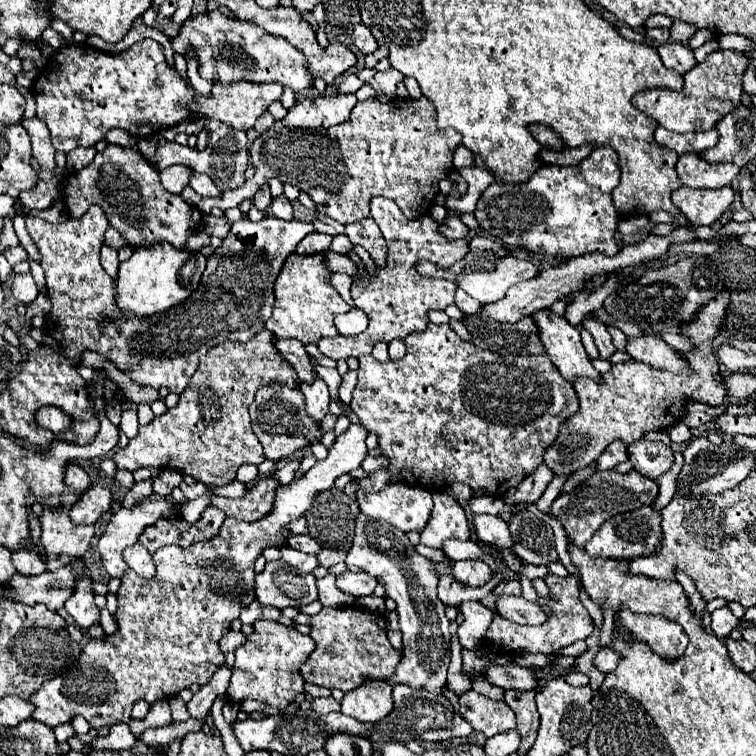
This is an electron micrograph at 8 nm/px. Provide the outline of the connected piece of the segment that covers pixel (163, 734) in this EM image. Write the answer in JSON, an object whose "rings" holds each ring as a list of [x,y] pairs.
{"rings":[[[188,719],[188,721],[180,721],[178,725],[170,723],[170,725],[166,725],[166,727],[146,729],[146,731],[142,733],[140,741],[142,741],[142,743],[146,743],[148,747],[162,749],[162,753],[166,753],[166,751],[168,751],[168,747],[170,747],[176,739],[184,737],[188,731],[200,731],[204,721],[206,721],[206,719],[202,719],[202,721],[198,721],[198,719]]]}

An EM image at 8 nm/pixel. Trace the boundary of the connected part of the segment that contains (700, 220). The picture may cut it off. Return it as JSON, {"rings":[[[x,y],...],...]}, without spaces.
{"rings":[[[682,185],[672,193],[672,201],[692,225],[712,225],[734,201],[734,189],[690,189]]]}

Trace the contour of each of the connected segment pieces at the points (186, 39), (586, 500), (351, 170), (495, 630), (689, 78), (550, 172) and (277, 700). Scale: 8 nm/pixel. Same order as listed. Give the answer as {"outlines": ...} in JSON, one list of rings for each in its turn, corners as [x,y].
{"outlines":[[[[208,11],[188,17],[180,27],[180,33],[170,43],[174,53],[178,55],[196,53],[198,73],[210,83],[222,81],[222,85],[230,85],[230,81],[276,81],[284,87],[290,87],[294,93],[312,87],[310,77],[306,73],[306,59],[296,47],[292,47],[282,37],[266,33],[254,23],[226,17],[220,11]]],[[[636,469],[630,473],[616,473],[616,471],[596,471],[588,481],[574,487],[570,493],[562,493],[554,503],[550,513],[562,523],[566,529],[568,541],[572,541],[578,547],[584,547],[586,541],[598,531],[598,527],[610,519],[612,515],[634,511],[642,505],[652,503],[658,497],[658,485],[656,481],[642,477]]],[[[426,97],[392,99],[390,103],[380,103],[376,99],[358,101],[358,111],[350,113],[350,121],[336,125],[336,133],[320,133],[318,129],[284,127],[280,121],[276,121],[272,127],[272,133],[270,131],[262,133],[250,147],[252,165],[256,167],[254,177],[248,179],[238,189],[224,191],[222,199],[202,199],[198,209],[200,213],[208,215],[212,207],[218,207],[222,211],[228,207],[238,207],[244,199],[252,199],[254,193],[260,189],[260,185],[268,183],[268,179],[278,177],[280,181],[286,181],[298,187],[300,191],[308,193],[308,197],[314,201],[320,213],[336,219],[342,225],[350,225],[368,217],[368,203],[376,195],[396,201],[408,219],[418,219],[418,217],[424,217],[428,209],[436,203],[436,197],[440,195],[438,183],[452,171],[452,153],[456,145],[460,145],[460,139],[462,137],[458,137],[454,129],[436,127],[436,113]]],[[[548,573],[544,577],[546,585],[550,587],[550,597],[538,597],[538,605],[540,609],[546,613],[546,621],[542,625],[518,625],[514,621],[504,619],[502,615],[494,615],[486,637],[484,637],[484,645],[482,649],[488,653],[506,653],[506,649],[502,645],[508,645],[508,655],[520,655],[520,653],[544,653],[544,655],[554,655],[560,649],[572,645],[578,639],[586,639],[594,625],[592,625],[592,617],[590,613],[584,609],[582,601],[580,601],[580,581],[574,575],[566,575],[566,577],[556,577],[552,573]]],[[[714,51],[706,57],[706,61],[698,63],[684,75],[682,91],[668,91],[668,89],[648,89],[644,93],[634,95],[632,103],[642,113],[654,117],[658,125],[674,133],[688,133],[688,131],[708,131],[716,125],[718,119],[734,111],[740,103],[742,93],[742,73],[748,65],[744,53],[738,51]]],[[[612,147],[594,149],[586,159],[572,167],[558,167],[558,165],[544,165],[530,177],[526,183],[508,185],[508,183],[492,183],[478,199],[474,217],[492,237],[500,239],[508,247],[524,247],[534,253],[544,253],[552,257],[580,257],[592,251],[602,251],[606,255],[616,255],[620,247],[614,241],[614,233],[618,227],[618,213],[612,205],[612,189],[620,181],[620,167],[618,155]]],[[[256,621],[254,633],[248,635],[246,643],[236,649],[236,663],[232,667],[232,679],[228,685],[230,691],[226,689],[226,697],[232,703],[256,699],[274,707],[276,711],[284,711],[296,699],[296,695],[304,691],[300,665],[308,661],[312,651],[314,639],[310,639],[310,635],[304,635],[278,621]]]]}

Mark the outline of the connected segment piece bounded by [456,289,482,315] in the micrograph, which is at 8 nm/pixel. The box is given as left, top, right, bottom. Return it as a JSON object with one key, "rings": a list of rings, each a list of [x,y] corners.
{"rings":[[[458,289],[458,291],[456,291],[456,307],[458,307],[462,313],[472,315],[472,313],[480,311],[482,305],[480,305],[480,302],[478,301],[470,301],[468,295],[466,295],[462,289]]]}

